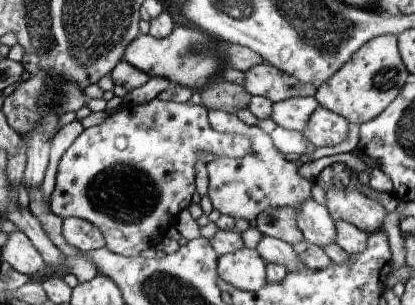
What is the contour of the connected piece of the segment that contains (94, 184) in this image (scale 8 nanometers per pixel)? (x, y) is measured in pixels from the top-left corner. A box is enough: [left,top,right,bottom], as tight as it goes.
[49,99,252,257]

